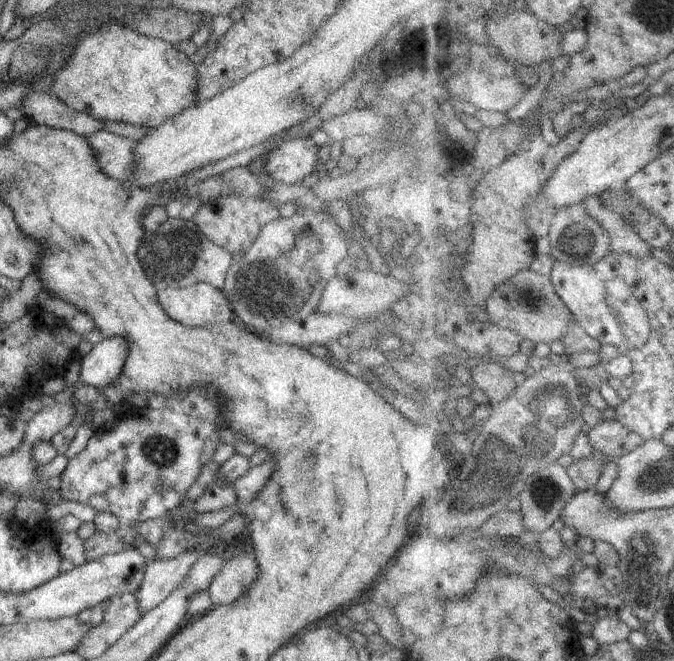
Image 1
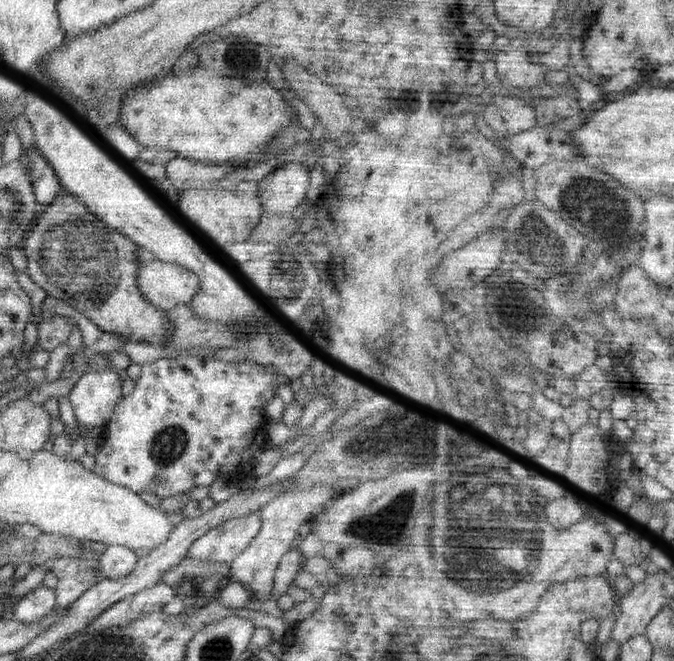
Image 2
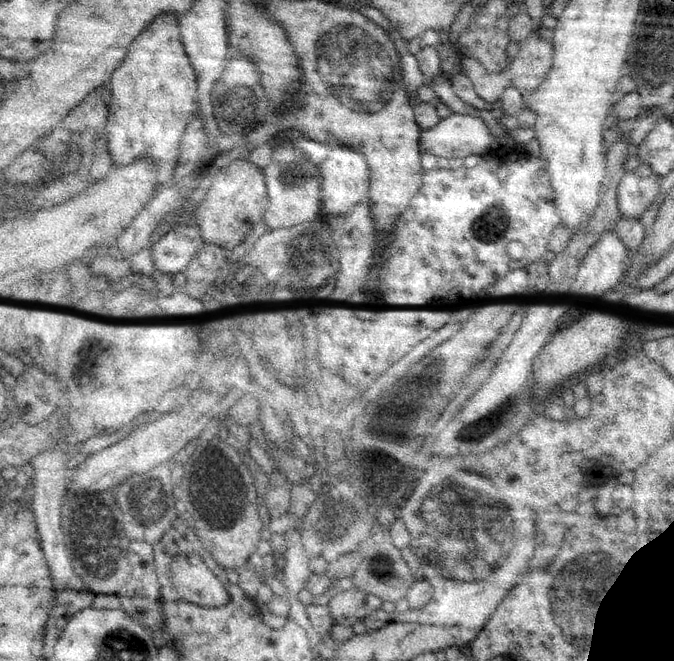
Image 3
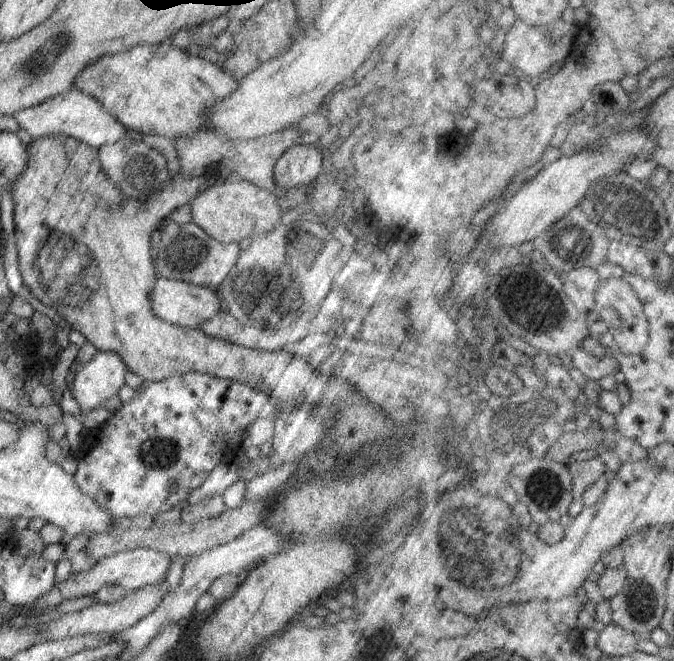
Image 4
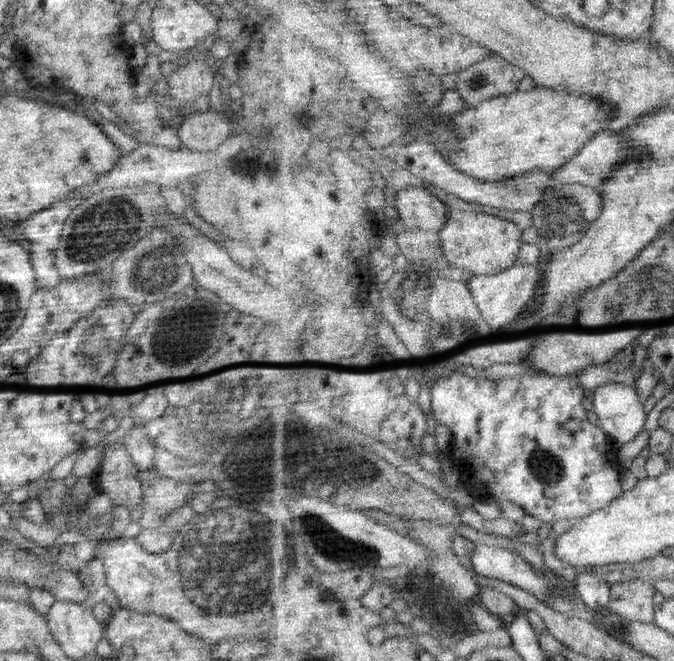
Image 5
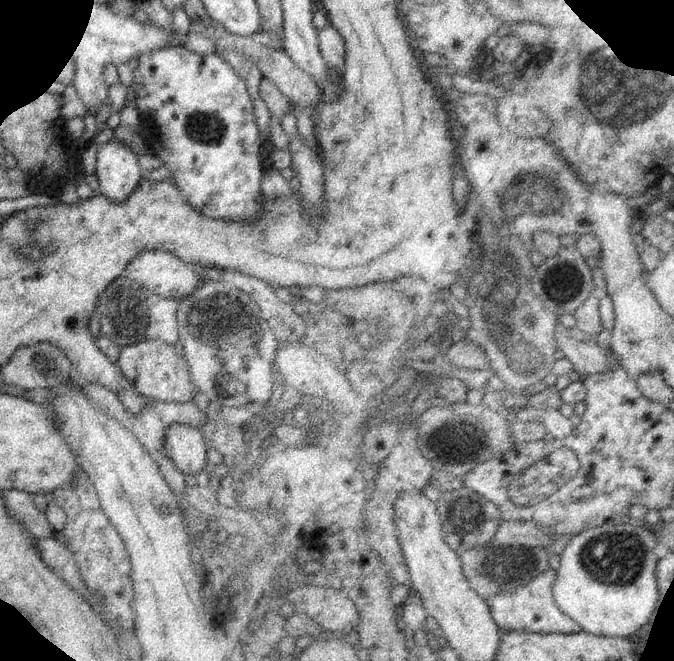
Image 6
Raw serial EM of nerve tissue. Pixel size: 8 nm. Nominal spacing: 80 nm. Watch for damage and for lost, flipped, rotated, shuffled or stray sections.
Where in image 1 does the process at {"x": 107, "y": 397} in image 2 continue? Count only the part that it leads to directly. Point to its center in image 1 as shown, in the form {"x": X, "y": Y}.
{"x": 100, "y": 367}

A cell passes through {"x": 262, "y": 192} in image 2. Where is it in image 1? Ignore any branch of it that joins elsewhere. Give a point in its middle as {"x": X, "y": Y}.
{"x": 292, "y": 162}

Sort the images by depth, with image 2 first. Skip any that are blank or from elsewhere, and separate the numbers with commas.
2, 5, 3, 4, 6, 1

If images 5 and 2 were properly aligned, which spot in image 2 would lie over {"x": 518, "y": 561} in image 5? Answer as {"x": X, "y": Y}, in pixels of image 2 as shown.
{"x": 195, "y": 540}

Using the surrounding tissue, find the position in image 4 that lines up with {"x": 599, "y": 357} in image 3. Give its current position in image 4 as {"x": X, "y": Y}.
{"x": 276, "y": 614}

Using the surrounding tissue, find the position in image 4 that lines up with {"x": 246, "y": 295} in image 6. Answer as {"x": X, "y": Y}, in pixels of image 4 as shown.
{"x": 275, "y": 326}

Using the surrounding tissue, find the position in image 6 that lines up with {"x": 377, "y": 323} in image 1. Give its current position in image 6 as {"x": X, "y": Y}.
{"x": 333, "y": 348}

